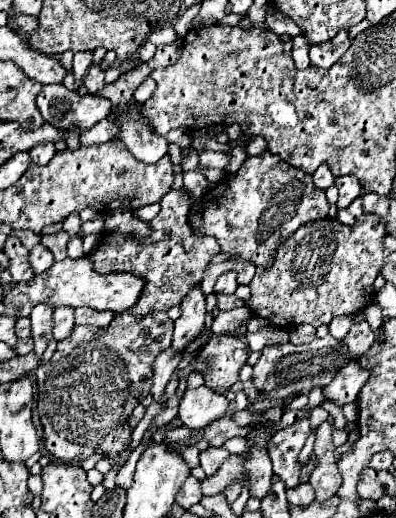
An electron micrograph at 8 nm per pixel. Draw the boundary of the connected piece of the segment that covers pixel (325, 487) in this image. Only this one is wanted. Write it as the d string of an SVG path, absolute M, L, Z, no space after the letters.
M329 417L325 423L319 425L315 433L315 455L317 455L317 469L311 475L309 485L317 493L317 501L327 501L337 493L343 479L337 469L337 461L333 457L335 445L333 445L333 417Z

